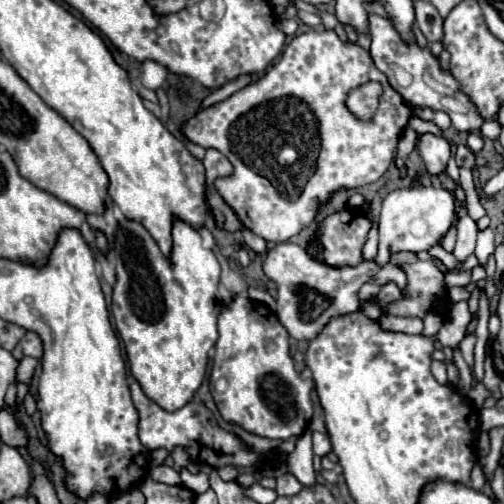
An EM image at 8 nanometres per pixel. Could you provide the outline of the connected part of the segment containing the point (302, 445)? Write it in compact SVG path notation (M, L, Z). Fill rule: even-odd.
M306 430L298 440L296 440L296 450L290 454L286 466L288 466L288 472L292 472L302 486L308 486L310 484L316 484L316 472L312 468L312 432Z

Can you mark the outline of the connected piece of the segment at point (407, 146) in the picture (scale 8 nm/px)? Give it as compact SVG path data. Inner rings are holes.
M406 128L404 134L402 134L402 138L400 138L396 158L394 158L394 166L396 166L396 168L404 168L406 158L408 158L410 152L416 148L416 140L418 140L418 132L412 130L412 128Z

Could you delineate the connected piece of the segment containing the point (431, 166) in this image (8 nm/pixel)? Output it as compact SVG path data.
M424 134L418 140L420 156L426 164L428 176L440 176L446 170L450 160L450 144L444 138L436 138L432 134Z

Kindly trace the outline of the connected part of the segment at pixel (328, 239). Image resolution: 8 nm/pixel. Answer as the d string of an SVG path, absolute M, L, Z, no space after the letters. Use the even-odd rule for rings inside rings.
M342 210L322 220L318 242L324 244L324 262L328 266L354 266L362 262L360 250L370 230L366 218L358 218L356 210Z

